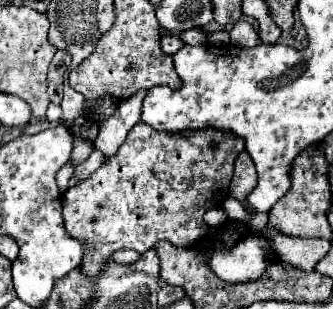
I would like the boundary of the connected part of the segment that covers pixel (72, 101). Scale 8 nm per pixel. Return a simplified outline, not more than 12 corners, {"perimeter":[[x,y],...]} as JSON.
{"perimeter":[[64,75],[62,121],[74,121],[84,103],[84,95],[70,87]]}

